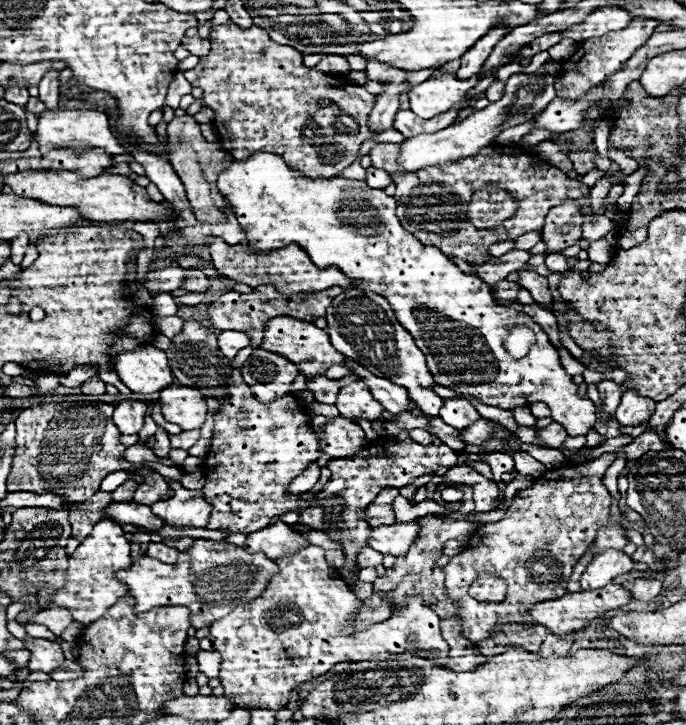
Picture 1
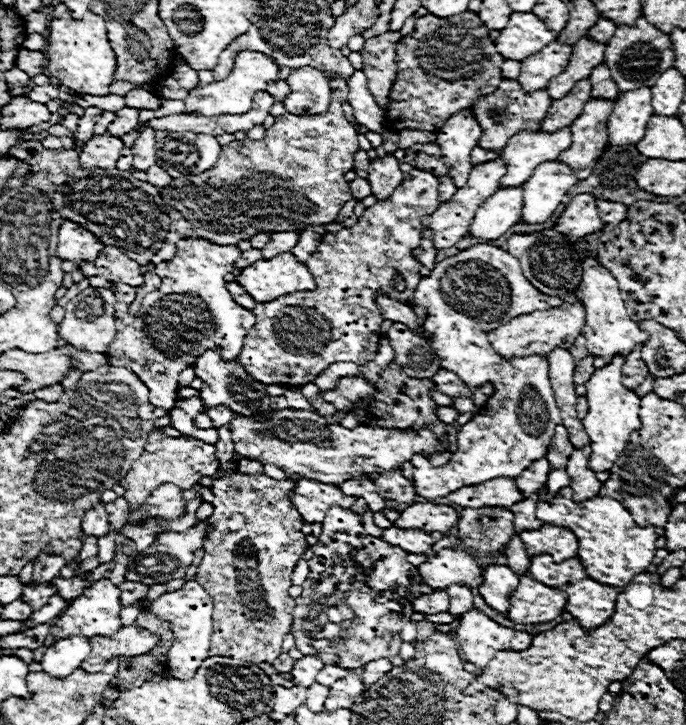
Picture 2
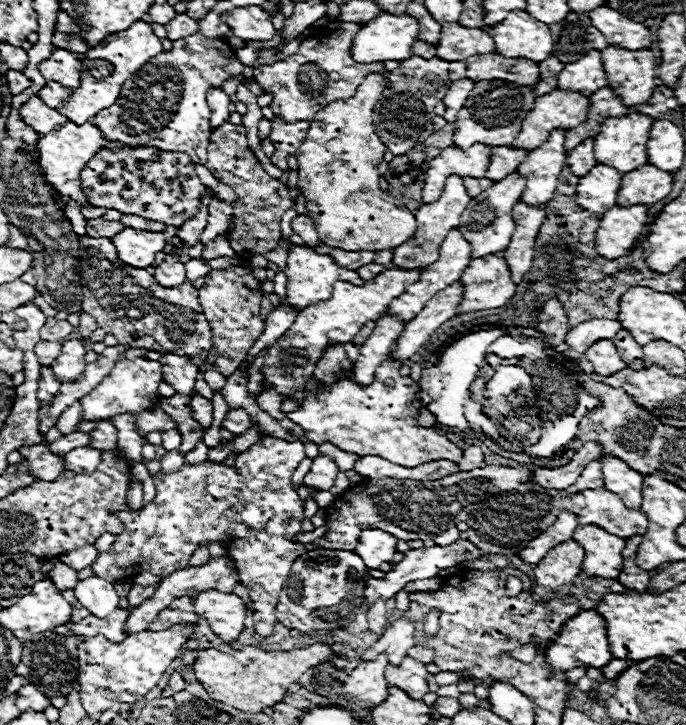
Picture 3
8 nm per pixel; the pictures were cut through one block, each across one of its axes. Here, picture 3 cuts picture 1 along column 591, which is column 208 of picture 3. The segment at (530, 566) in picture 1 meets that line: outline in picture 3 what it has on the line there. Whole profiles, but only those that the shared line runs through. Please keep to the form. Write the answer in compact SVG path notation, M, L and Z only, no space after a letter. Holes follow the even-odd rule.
M262 436L256 444L236 457L234 466L204 462L198 466L182 466L174 474L156 474L156 498L142 506L140 510L130 510L128 514L118 512L120 522L124 524L124 532L116 536L116 542L112 544L110 552L98 554L96 562L92 564L94 572L100 578L106 578L108 582L114 582L116 576L136 576L138 572L152 572L154 576L166 576L174 570L186 568L186 562L194 554L200 544L212 544L220 542L228 556L232 558L240 584L246 586L252 594L254 602L254 630L260 636L272 636L276 620L276 604L278 594L284 588L286 576L294 564L294 560L302 554L306 554L306 546L300 542L294 542L292 538L302 532L302 520L304 520L304 502L296 494L292 486L292 472L296 466L306 458L304 444L300 440L286 442L282 438Z

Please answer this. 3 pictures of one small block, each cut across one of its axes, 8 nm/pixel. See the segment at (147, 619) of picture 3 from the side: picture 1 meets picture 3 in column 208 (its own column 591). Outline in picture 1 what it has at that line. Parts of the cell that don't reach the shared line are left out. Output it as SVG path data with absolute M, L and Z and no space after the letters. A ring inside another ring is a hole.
M606 548L600 554L596 554L592 558L592 562L586 566L586 570L580 578L582 590L596 590L600 586L606 586L614 578L632 572L634 564L636 562L628 554L624 554L622 550Z

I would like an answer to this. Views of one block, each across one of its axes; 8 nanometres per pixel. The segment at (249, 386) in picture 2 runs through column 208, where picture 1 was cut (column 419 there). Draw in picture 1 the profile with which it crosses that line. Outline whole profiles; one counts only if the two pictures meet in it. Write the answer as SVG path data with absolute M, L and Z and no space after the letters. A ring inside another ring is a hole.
M360 288L344 290L332 300L332 306L328 306L326 320L330 340L338 352L372 370L372 374L404 386L412 402L416 402L424 414L438 416L444 400L432 390L432 374L426 366L426 358L416 348L414 338L396 322L390 304L382 296Z

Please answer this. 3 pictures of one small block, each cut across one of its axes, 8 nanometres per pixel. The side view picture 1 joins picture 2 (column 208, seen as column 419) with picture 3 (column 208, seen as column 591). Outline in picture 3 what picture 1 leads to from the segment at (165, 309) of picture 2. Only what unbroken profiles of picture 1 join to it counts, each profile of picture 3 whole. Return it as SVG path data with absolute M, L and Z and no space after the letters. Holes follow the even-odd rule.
M194 394L192 402L190 402L190 410L192 410L192 418L194 418L204 430L208 430L210 424L212 424L212 412L214 412L212 402L206 400L206 398L200 396L200 394Z

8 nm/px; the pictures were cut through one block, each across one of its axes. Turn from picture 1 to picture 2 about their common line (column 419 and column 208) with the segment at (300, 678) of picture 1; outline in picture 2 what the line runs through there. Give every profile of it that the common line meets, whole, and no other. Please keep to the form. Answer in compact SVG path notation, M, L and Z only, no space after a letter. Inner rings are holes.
M190 580L180 590L166 592L160 598L156 598L150 606L150 612L158 616L160 620L168 622L174 634L172 646L168 650L170 674L178 680L186 680L194 676L200 662L208 658L208 646L210 646L210 636L212 636L212 598L196 580Z

